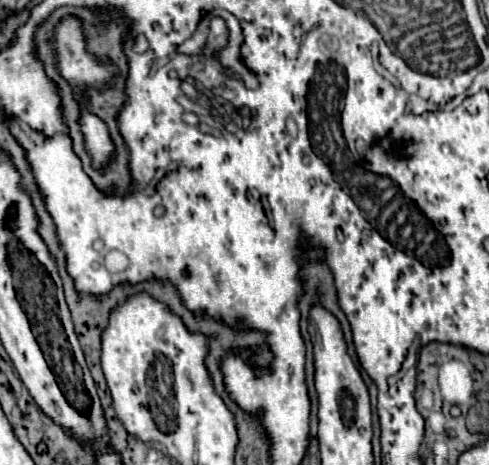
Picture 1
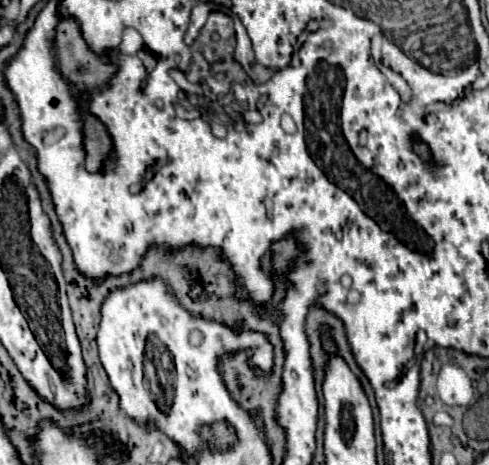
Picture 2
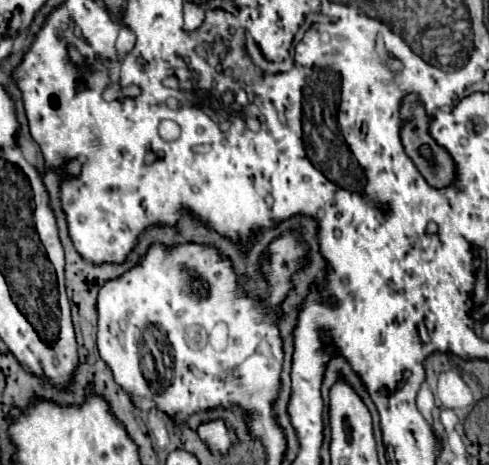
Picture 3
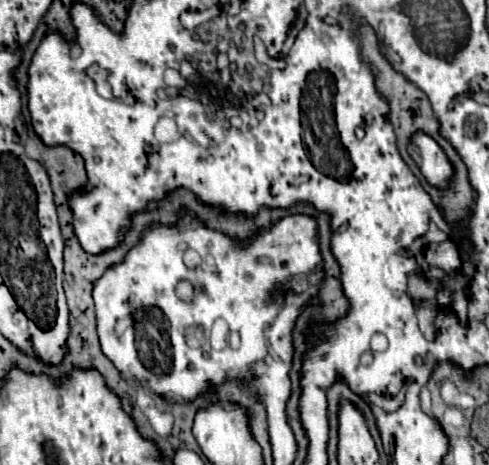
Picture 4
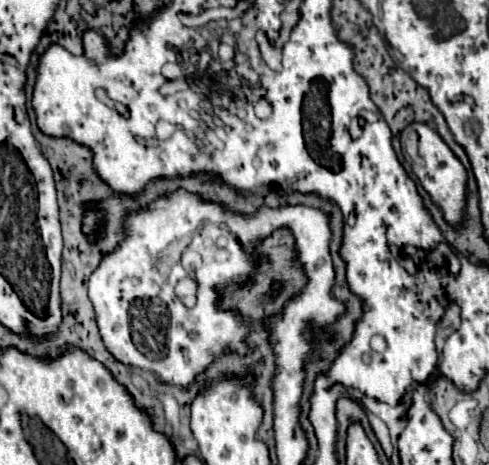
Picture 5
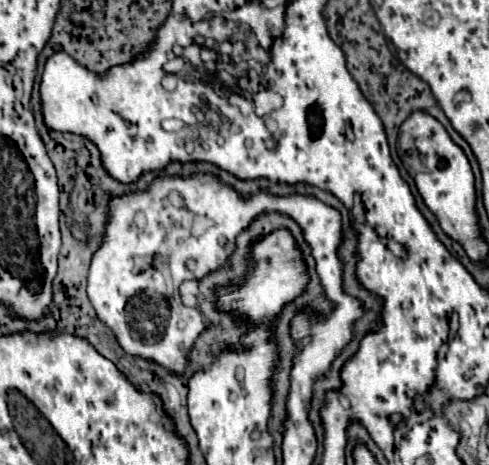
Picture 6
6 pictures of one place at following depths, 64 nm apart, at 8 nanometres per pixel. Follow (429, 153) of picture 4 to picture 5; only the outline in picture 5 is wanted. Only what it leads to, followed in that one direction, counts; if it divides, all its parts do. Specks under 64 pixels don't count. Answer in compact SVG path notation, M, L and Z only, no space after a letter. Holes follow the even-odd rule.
M412 124L412 128L418 134L418 152L424 160L424 166L414 164L414 172L420 178L426 192L432 196L432 200L442 208L444 218L450 224L462 222L462 208L466 200L466 170L460 164L460 160L452 154L452 150L442 142L442 138L436 134L434 128L428 128L428 124Z

